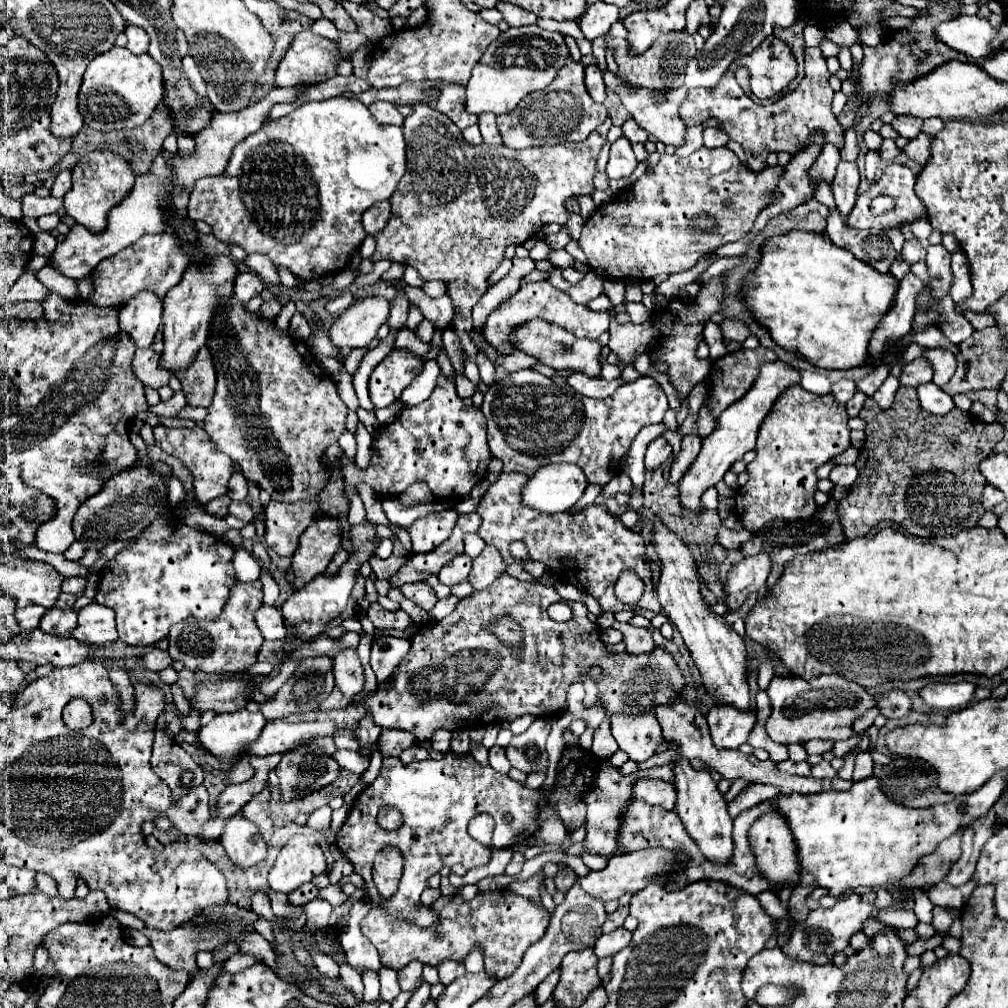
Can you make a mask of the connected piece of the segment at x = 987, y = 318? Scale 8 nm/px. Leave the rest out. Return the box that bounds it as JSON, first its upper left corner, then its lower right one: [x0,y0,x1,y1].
[965,312,996,328]

